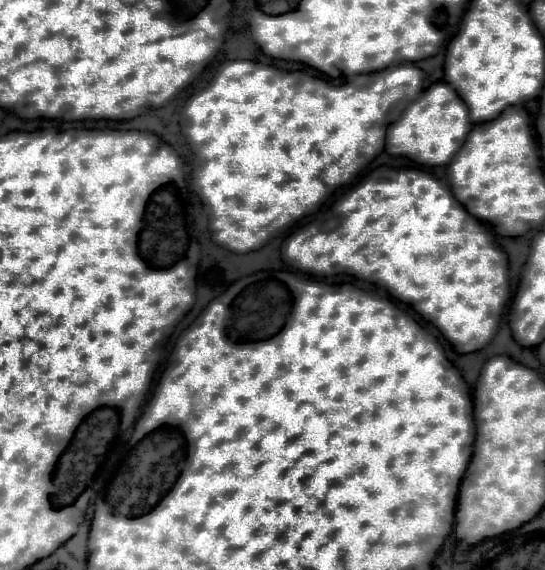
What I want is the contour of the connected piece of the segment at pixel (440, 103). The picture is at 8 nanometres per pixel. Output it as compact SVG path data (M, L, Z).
M435 83L423 97L413 101L401 119L401 125L389 125L385 137L385 149L389 155L409 157L411 161L427 167L447 165L455 151L465 141L469 133L471 121L465 103L457 97L457 93L447 83Z

